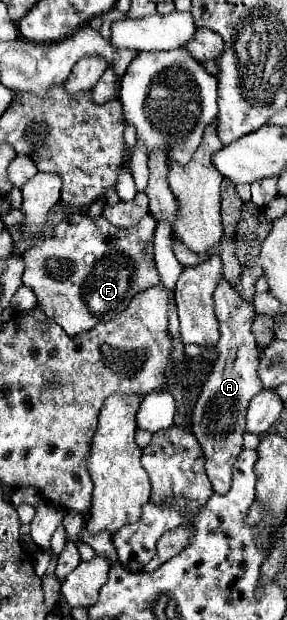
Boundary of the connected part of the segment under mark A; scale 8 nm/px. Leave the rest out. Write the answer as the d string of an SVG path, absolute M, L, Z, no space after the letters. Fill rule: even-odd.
M221 278L215 294L215 316L219 320L221 338L215 346L219 358L213 364L207 382L201 388L201 396L191 414L191 430L205 454L205 472L209 476L211 488L215 494L227 494L231 488L231 470L237 456L243 450L243 434L245 434L245 416L247 406L253 396L263 390L263 384L257 376L259 366L259 350L255 338L251 334L253 324L253 306L243 302L229 282Z

